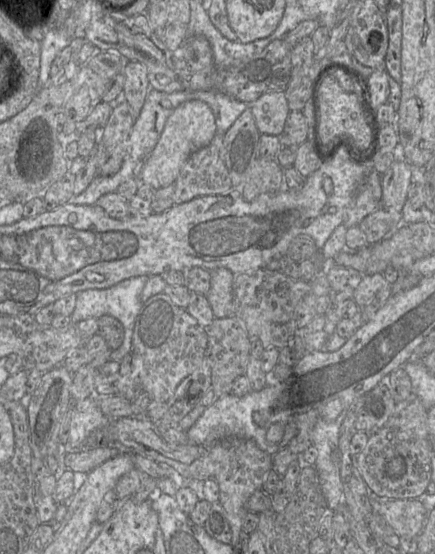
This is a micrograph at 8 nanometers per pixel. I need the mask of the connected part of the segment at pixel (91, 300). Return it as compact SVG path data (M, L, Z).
M137 276L125 279L118 284L106 289L87 289L76 294L76 305L73 313L70 315L72 324L87 318L99 319L104 315L111 315L118 319L124 328L124 338L121 346L112 350L110 360L120 362L132 348L132 335L135 326L136 318L142 308L142 301L140 299L141 292L149 277Z

